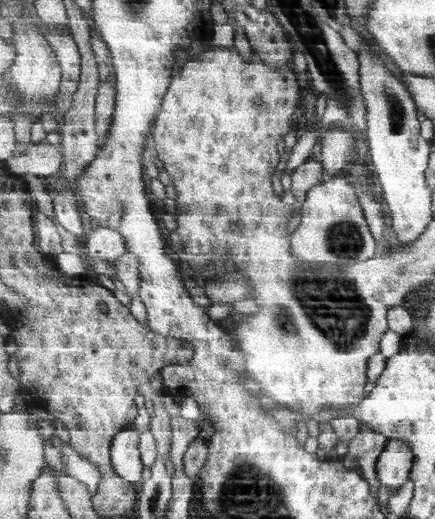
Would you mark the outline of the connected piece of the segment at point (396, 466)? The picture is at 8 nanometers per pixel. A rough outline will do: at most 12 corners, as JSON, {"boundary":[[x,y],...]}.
{"boundary":[[389,439],[377,475],[390,494],[409,483],[409,442]]}

